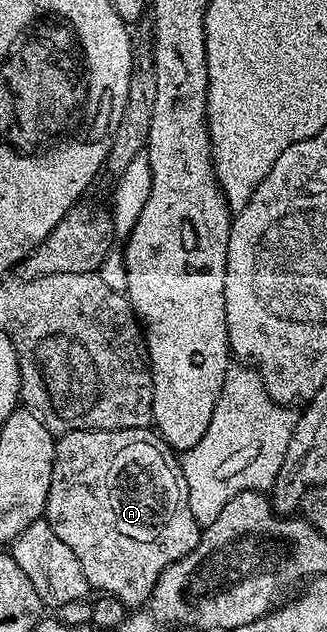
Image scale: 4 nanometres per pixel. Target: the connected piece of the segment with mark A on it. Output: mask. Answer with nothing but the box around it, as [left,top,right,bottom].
[44,429,202,608]

